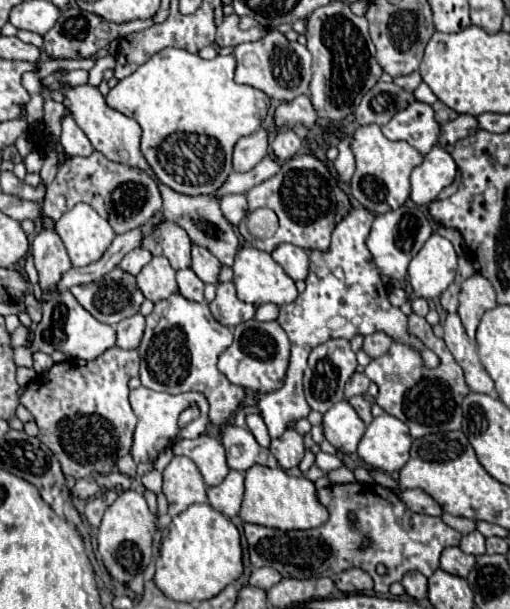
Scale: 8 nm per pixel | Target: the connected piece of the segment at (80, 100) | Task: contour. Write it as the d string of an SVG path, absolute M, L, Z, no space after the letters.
M61 83L59 91L63 93L63 105L69 109L71 117L75 119L75 123L85 131L85 135L91 139L93 147L97 151L101 151L107 159L111 161L119 161L119 163L125 163L125 165L133 165L133 167L139 167L139 169L145 169L149 175L153 175L153 171L149 169L143 153L139 151L139 141L141 141L141 129L139 129L139 123L115 109L111 109L107 103L105 103L105 97L101 95L101 91L89 83L85 85L77 85L77 87L71 87L71 85L65 85Z

